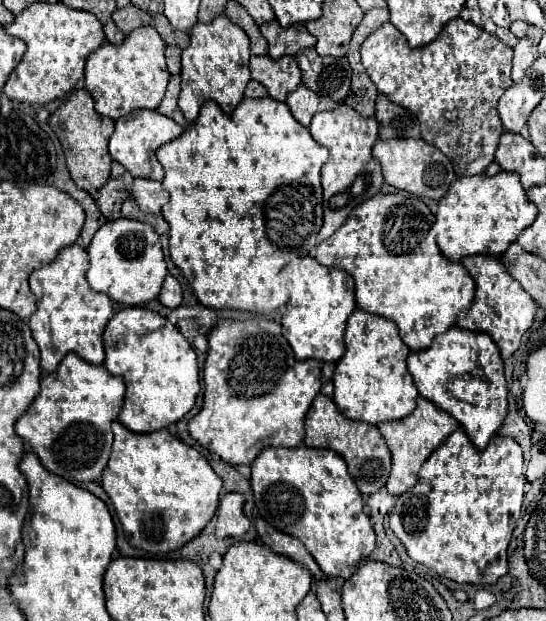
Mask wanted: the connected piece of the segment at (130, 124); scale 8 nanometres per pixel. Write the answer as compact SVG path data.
M137 109L137 111L131 111L129 115L115 121L115 131L109 139L109 153L111 153L113 161L125 165L125 169L133 177L145 177L145 179L161 181L163 179L163 167L157 161L155 151L163 143L177 139L181 133L183 133L183 127L177 125L173 119L161 115L157 109Z

